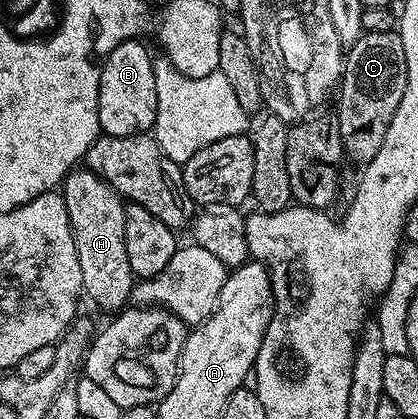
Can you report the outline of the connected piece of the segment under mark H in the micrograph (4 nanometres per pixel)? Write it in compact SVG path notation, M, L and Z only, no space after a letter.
M85 166L76 167L68 172L61 185L61 195L77 246L86 299L91 299L97 307L111 312L107 314L115 314L126 309L137 278L129 266L129 253L125 251L123 197L113 190L109 182L105 182Z

